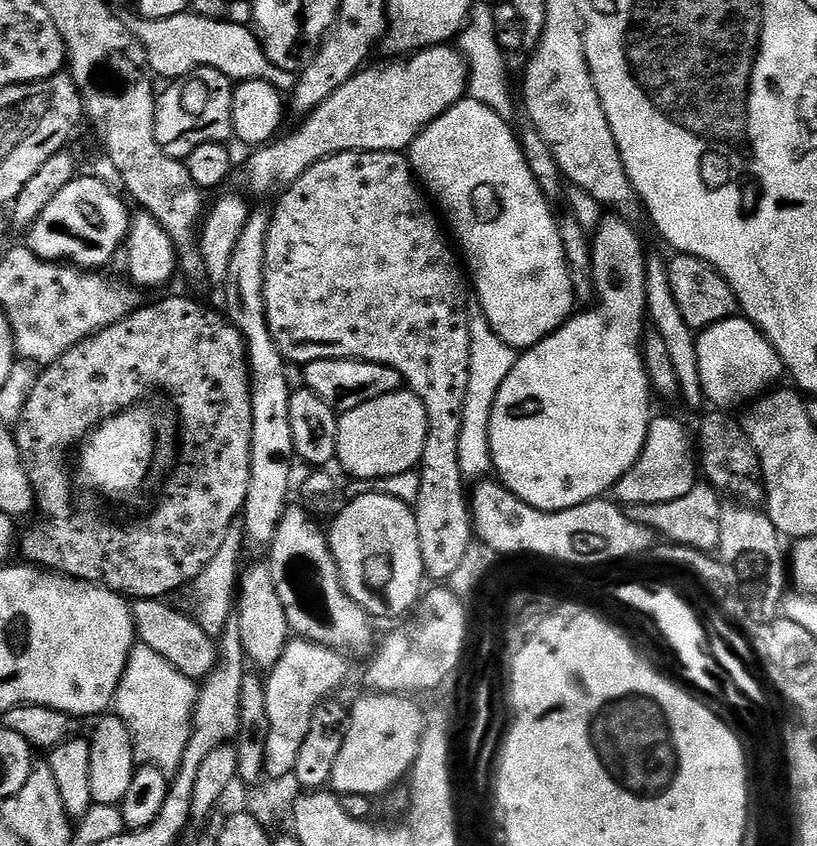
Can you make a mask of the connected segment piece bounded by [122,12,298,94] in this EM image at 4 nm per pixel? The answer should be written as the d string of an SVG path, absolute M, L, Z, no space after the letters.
M195 12L175 15L173 18L146 20L137 13L123 15L129 33L142 44L151 68L168 80L188 75L194 68L205 67L218 70L233 82L242 80L266 80L282 94L290 94L297 85L298 74L282 70L270 62L252 28L238 26L227 19L202 17Z

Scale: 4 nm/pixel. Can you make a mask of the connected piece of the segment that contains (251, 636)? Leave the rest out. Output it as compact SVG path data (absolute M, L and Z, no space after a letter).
M267 563L252 564L243 569L238 581L238 599L234 604L234 616L238 622L238 630L242 634L242 646L249 665L257 669L271 670L282 658L284 647L290 639L290 629L286 610L282 610L282 598L278 598L278 590L274 590L274 578Z

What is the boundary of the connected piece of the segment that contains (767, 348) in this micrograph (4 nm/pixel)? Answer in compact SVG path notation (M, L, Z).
M740 314L703 329L697 335L696 349L707 403L720 410L736 410L732 408L755 401L765 395L775 385L772 383L786 372L772 343L751 320Z

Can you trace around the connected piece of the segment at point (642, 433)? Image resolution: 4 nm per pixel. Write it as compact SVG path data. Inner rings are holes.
M616 214L605 215L601 220L599 228L595 229L594 239L592 240L592 277L596 283L596 298L594 306L587 310L577 311L575 314L569 316L568 321L563 324L556 332L551 332L542 342L538 342L533 348L521 351L516 357L516 365L514 370L510 370L510 374L506 374L506 382L502 382L502 390L498 390L498 398L494 398L494 410L490 414L490 442L492 443L492 466L495 475L498 477L499 483L503 484L512 492L516 493L516 497L520 500L525 500L528 504L541 504L544 512L561 512L568 504L576 504L577 502L590 502L591 500L599 500L605 494L611 493L615 489L616 484L632 467L638 462L640 455L643 452L644 443L647 442L647 430L654 417L652 411L652 400L654 401L654 393L648 383L648 375L644 369L644 358L640 355L640 345L642 337L646 331L646 313L648 307L646 306L646 270L644 269L646 263L646 251L644 252L644 244L640 241L640 236L627 224L627 219L621 218Z

